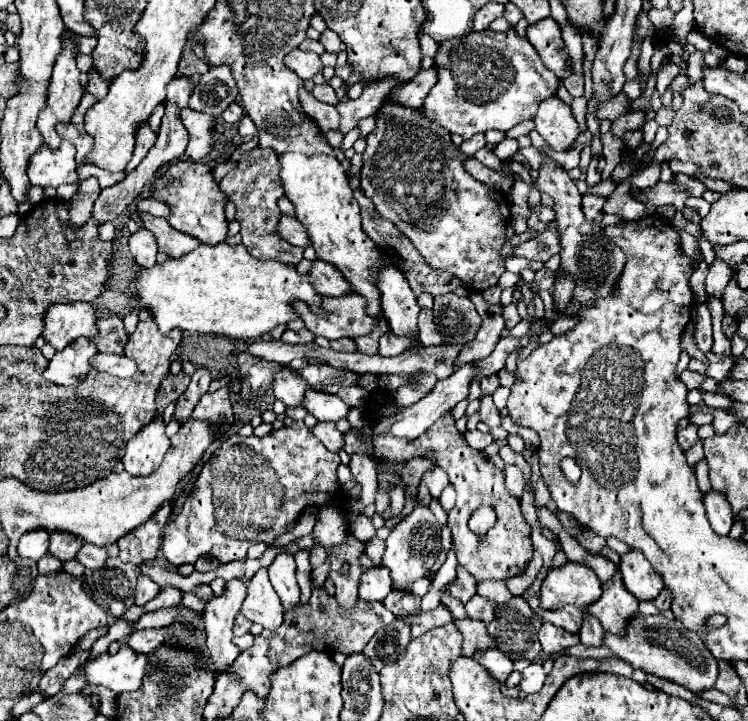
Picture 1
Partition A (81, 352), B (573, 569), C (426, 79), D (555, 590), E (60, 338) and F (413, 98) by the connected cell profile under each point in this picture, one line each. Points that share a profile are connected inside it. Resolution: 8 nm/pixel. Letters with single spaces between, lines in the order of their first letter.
A
B D
C F
E

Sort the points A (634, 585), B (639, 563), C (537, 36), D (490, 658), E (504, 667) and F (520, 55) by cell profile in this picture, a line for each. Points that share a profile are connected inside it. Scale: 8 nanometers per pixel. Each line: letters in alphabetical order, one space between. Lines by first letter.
A B
C
D E
F

